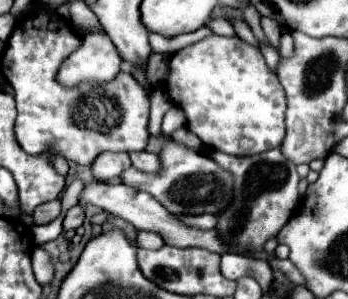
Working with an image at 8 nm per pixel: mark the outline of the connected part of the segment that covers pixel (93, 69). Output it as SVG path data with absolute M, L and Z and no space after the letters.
M89 34L83 36L81 48L63 62L57 78L65 86L77 86L85 80L107 82L119 74L121 62L107 34Z

